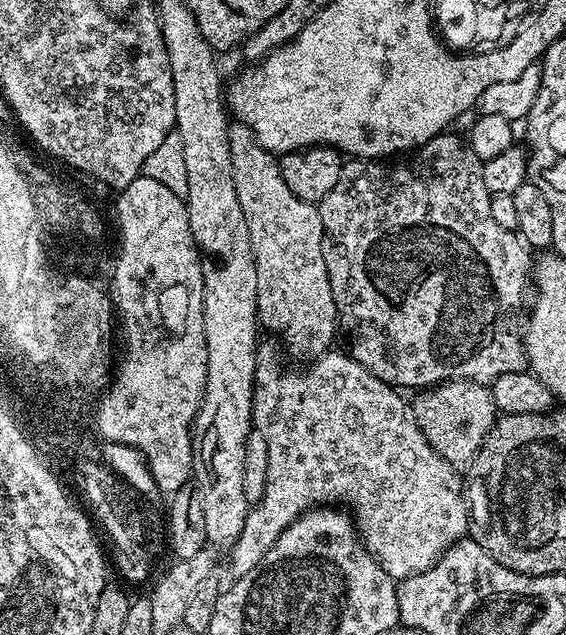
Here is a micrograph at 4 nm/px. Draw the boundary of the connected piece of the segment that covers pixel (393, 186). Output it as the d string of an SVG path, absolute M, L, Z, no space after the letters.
M444 132L435 138L430 138L424 146L420 146L414 151L415 159L412 162L403 162L399 167L386 166L388 163L383 160L344 161L341 180L337 180L337 184L333 184L333 192L329 192L329 196L325 196L322 202L318 203L323 232L329 232L329 228L331 228L335 238L339 238L339 242L341 242L339 246L335 246L335 250L331 250L331 254L323 254L327 265L327 275L331 281L331 291L335 293L336 303L349 304L354 298L357 298L353 292L349 292L349 286L351 286L353 270L363 260L361 256L367 256L367 252L371 252L371 266L385 266L383 268L385 270L383 296L377 298L379 302L375 302L375 298L373 298L373 308L371 308L373 328L377 328L377 336L375 336L375 340L369 340L371 342L369 344L365 340L365 338L369 338L369 334L351 330L349 354L369 373L377 376L392 388L403 388L399 386L434 388L452 380L490 384L496 382L501 376L522 371L528 365L525 342L521 337L521 322L519 326L519 313L523 310L523 293L526 292L527 282L529 286L529 279L533 274L533 258L531 262L530 256L526 254L528 251L525 249L524 243L515 234L509 238L503 238L503 234L499 234L499 238L491 238L491 258L487 258L487 262L491 262L491 282L495 282L495 286L491 286L491 290L487 290L487 266L483 266L483 262L479 262L479 234L483 234L483 226L467 226L467 222L471 222L471 218L467 218L467 210L471 210L471 206L467 206L467 202L471 202L471 195L477 192L477 159L475 153L471 151L470 145L466 141L459 142L458 136L451 133Z

